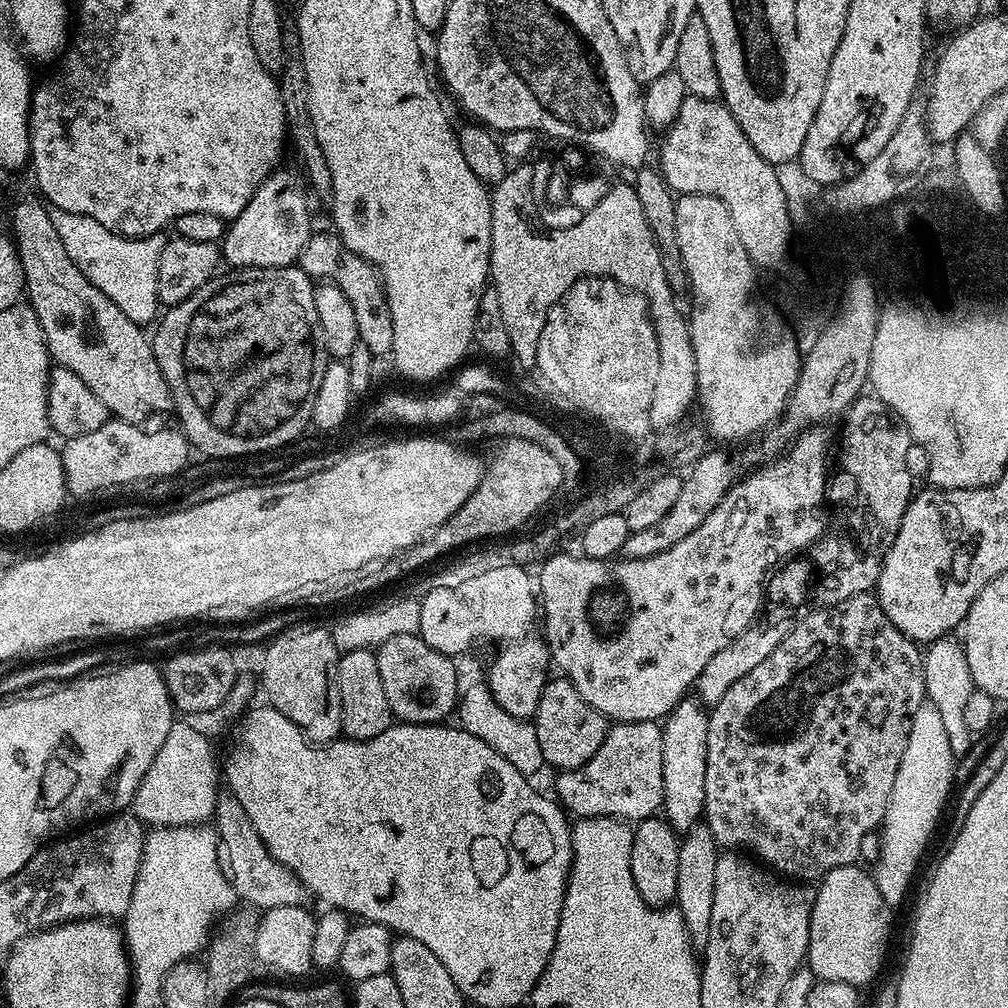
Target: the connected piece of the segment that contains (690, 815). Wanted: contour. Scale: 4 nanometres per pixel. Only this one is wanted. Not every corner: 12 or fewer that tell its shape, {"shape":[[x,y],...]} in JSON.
{"shape":[[683,698],[662,724],[662,812],[680,834],[704,812],[708,717]]}

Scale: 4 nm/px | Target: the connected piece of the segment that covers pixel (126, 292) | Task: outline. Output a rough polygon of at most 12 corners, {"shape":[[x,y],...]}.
{"shape":[[91,218],[58,228],[85,278],[141,326],[161,307],[157,234],[125,238]]}

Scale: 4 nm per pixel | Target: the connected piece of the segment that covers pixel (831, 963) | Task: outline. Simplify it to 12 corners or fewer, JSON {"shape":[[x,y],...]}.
{"shape":[[859,863],[819,881],[807,967],[871,985],[887,902]]}

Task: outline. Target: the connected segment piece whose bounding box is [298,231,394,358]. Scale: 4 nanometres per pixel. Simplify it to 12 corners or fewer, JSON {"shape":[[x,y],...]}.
{"shape":[[331,231],[309,235],[298,267],[346,294],[360,343],[391,357],[380,273]]}

